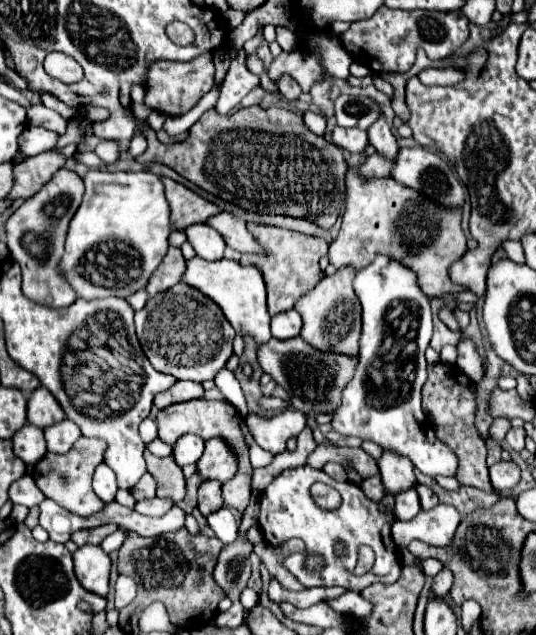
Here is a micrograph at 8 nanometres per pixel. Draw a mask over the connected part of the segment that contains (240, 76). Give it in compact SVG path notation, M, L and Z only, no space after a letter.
M234 52L232 54L232 64L230 64L230 70L226 74L226 80L224 80L224 86L222 86L222 92L220 92L220 100L218 104L214 106L214 110L218 114L228 114L232 108L236 108L240 104L240 100L250 92L254 90L256 86L260 84L260 78L250 74L246 70L246 64L244 64L244 52Z

